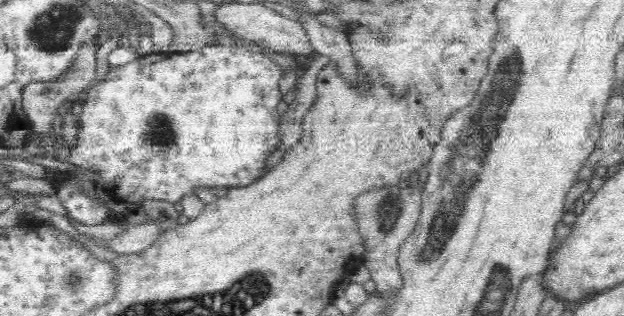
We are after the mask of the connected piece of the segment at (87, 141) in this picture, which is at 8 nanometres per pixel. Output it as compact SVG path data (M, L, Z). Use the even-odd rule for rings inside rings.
M214 46L214 47L204 47L204 49L197 49L197 50L196 50L196 51L190 51L190 52L186 52L186 53L182 53L182 52L174 52L174 53L172 53L172 52L158 52L158 53L157 53L157 54L153 54L153 53L152 53L152 54L146 54L146 55L145 55L145 56L141 56L141 57L138 57L138 58L136 58L136 59L135 59L135 60L134 60L134 61L131 61L131 62L128 62L128 63L125 63L125 64L122 64L122 65L119 65L119 66L112 66L112 65L109 65L109 67L108 67L108 71L106 71L106 73L104 73L104 77L102 77L102 79L99 79L99 78L97 78L97 77L96 77L96 79L95 79L95 80L94 80L94 81L93 81L93 82L92 82L92 83L91 83L91 86L90 86L90 87L89 87L89 88L88 88L88 89L87 89L87 90L86 90L86 91L85 91L85 96L86 96L86 98L85 98L85 103L84 103L84 105L82 105L82 109L80 109L80 113L78 113L78 117L76 117L76 124L75 124L75 125L76 125L76 127L77 127L77 129L76 129L76 133L74 133L74 141L72 141L72 143L70 143L70 141L65 141L65 140L62 140L62 141L58 141L58 139L62 139L62 135L58 135L58 131L56 131L56 133L54 133L54 130L53 130L53 129L51 129L51 127L50 127L50 128L49 128L49 129L48 129L48 130L46 130L46 131L36 131L36 130L34 130L34 129L32 129L32 127L30 127L30 128L29 128L29 130L28 130L28 131L27 131L27 132L26 132L26 133L25 133L25 136L24 136L24 137L23 137L23 145L22 145L22 146L23 146L23 147L34 147L34 149L36 149L36 147L38 147L38 153L42 153L42 155L43 155L43 157L50 157L50 159L56 159L56 161L60 161L60 163L66 163L66 165L72 165L72 167L80 167L80 169L76 169L76 171L59 171L59 170L58 170L58 171L56 171L56 174L55 174L55 175L54 175L54 176L52 176L52 177L51 177L51 178L46 178L46 179L51 179L51 181L52 181L52 183L55 183L55 185L57 185L57 186L58 186L58 187L67 187L67 186L71 186L71 187L72 187L72 190L73 190L73 191L75 191L75 193L76 193L76 194L79 194L79 195L81 195L81 196L82 196L82 197L85 197L85 198L88 198L88 199L89 199L89 200L90 200L90 201L93 201L93 202L94 202L94 203L95 203L95 204L96 204L96 205L97 205L97 206L98 206L98 209L99 209L99 212L101 212L101 213L104 213L104 214L105 214L105 221L106 221L106 220L110 220L110 221L112 221L112 222L117 222L117 223L118 223L118 222L119 222L119 221L122 221L122 220L125 220L125 219L126 219L126 218L127 218L127 217L128 217L128 216L129 216L129 215L132 215L132 213L136 213L136 211L138 211L138 209L140 209L140 207L142 207L142 205L144 205L144 203L146 203L146 201L166 201L166 203L172 203L172 204L175 204L175 205L177 205L177 206L179 206L179 205L180 205L180 201L182 201L182 199L186 199L186 197L190 197L190 195L196 195L196 193L198 193L198 191L200 191L200 189L210 189L210 188L212 188L212 189L215 189L215 188L217 188L217 187L227 187L227 188L234 188L234 187L244 187L244 186L245 186L245 185L248 185L248 184L249 184L249 183L252 183L252 182L253 182L253 181L254 181L254 180L255 180L255 179L258 179L258 178L259 178L259 177L262 177L262 176L263 176L263 175L264 175L264 173L266 173L266 169L268 169L268 161L270 161L270 157L272 157L272 153L274 153L274 151L276 151L276 147L278 147L278 145L280 145L280 123L281 123L281 117L282 117L282 115L280 115L280 113L278 113L278 111L277 111L277 110L276 110L276 105L278 105L278 103L279 103L279 102L280 102L280 101L281 101L281 97L282 97L282 94L281 94L281 92L280 92L280 89L279 89L279 83L278 83L278 81L280 81L280 77L281 77L281 75L282 75L282 74L283 74L283 72L282 72L282 70L281 70L281 68L280 68L280 66L278 66L278 64L277 64L277 63L276 63L276 62L275 62L275 61L273 61L273 60L272 60L272 59L270 59L270 58L268 58L268 57L267 57L267 56L266 56L266 55L265 55L265 54L262 54L262 53L260 53L260 52L258 52L258 51L257 51L257 52L251 52L251 51L250 51L250 52L248 52L248 51L245 51L245 50L233 50L233 49L232 49L232 48L229 48L229 47L224 47L224 48L220 48L220 47L219 47L219 46Z

